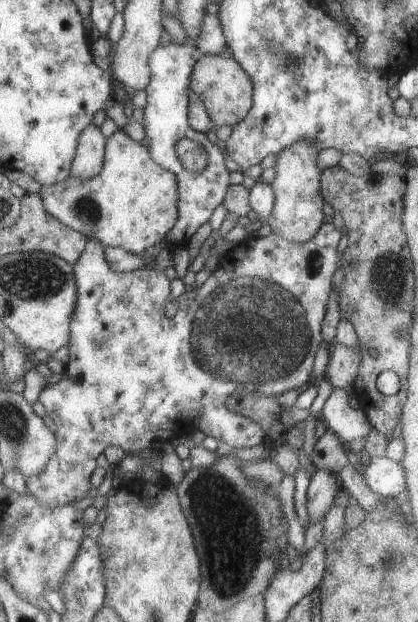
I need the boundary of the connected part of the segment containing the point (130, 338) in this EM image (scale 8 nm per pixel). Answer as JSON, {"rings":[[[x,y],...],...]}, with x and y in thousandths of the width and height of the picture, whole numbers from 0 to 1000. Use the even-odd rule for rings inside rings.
{"rings":[[[789,354],[770,357],[761,371],[751,375],[746,384],[737,384],[732,391],[699,391],[684,387],[675,381],[653,373],[634,381],[610,381],[598,378],[579,386],[569,394],[555,397],[555,405],[533,408],[522,420],[517,431],[505,436],[498,447],[469,465],[450,465],[431,473],[421,481],[407,477],[404,452],[390,436],[378,431],[330,431],[321,436],[287,437],[268,436],[263,426],[249,416],[249,397],[225,387],[208,384],[201,400],[191,413],[175,423],[172,436],[177,441],[177,458],[182,458],[182,487],[177,487],[177,503],[167,513],[167,532],[175,543],[165,558],[170,561],[170,576],[158,584],[153,593],[153,606],[127,619],[110,619],[91,633],[91,645],[105,653],[110,666],[134,685],[129,695],[134,707],[134,722],[120,735],[120,741],[105,748],[105,754],[91,764],[77,764],[60,770],[65,791],[96,809],[96,812],[153,812],[172,809],[177,804],[196,802],[206,797],[206,791],[215,786],[215,764],[230,751],[230,735],[258,719],[275,715],[287,719],[294,728],[325,728],[335,723],[359,722],[378,711],[402,711],[414,703],[428,699],[452,699],[467,691],[478,691],[498,703],[550,715],[550,719],[608,719],[620,712],[636,711],[636,699],[627,686],[617,686],[596,672],[589,672],[560,659],[560,651],[545,646],[545,641],[565,632],[565,629],[584,629],[596,625],[603,632],[622,632],[622,635],[667,637],[677,629],[706,625],[718,629],[746,614],[749,577],[756,563],[766,555],[770,539],[766,537],[766,523],[775,511],[780,497],[780,484],[792,465],[789,449],[794,439],[809,424],[809,386],[818,381],[818,373],[806,370]],[[414,492],[421,503],[411,511],[392,506],[392,498]]]}

